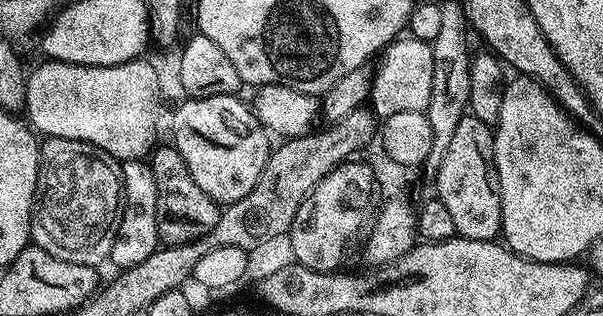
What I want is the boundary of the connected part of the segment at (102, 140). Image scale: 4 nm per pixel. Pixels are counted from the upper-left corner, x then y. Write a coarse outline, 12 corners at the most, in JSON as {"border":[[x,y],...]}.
{"border":[[146,58],[49,60],[27,75],[43,137],[119,162],[159,139],[162,84]]}

